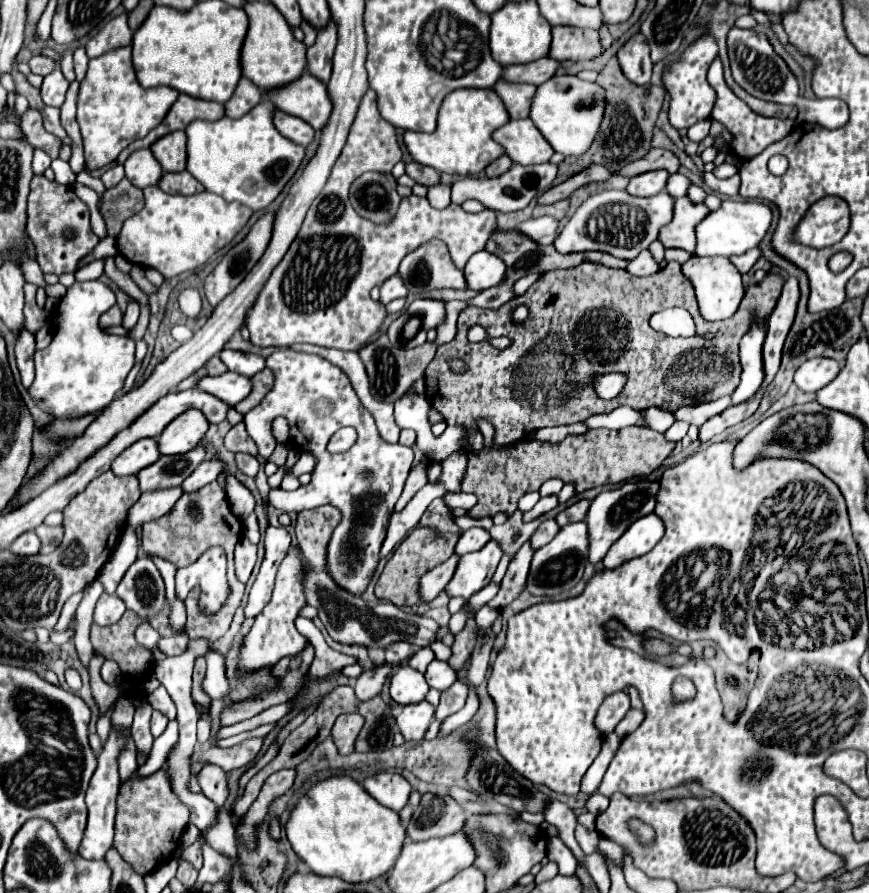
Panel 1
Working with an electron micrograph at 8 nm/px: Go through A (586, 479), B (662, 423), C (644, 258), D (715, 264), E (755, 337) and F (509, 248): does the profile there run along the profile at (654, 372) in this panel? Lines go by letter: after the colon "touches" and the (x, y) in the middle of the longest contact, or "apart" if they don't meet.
A: touches (509, 443)
B: touches (658, 408)
C: touches (641, 276)
D: touches (698, 303)
E: touches (738, 350)
F: touches (582, 263)

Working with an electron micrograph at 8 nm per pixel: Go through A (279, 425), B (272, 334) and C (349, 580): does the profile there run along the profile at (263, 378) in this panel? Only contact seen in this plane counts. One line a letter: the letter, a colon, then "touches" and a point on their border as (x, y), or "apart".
A: apart
B: apart
C: touches (267, 392)

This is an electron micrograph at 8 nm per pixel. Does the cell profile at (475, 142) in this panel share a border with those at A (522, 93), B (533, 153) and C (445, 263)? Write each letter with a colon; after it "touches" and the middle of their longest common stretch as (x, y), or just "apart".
A: touches (502, 101)
B: touches (496, 141)
C: apart

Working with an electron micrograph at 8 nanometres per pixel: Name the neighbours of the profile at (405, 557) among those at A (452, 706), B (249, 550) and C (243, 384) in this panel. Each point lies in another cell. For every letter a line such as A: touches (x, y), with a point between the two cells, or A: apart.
A: apart
B: apart
C: apart

